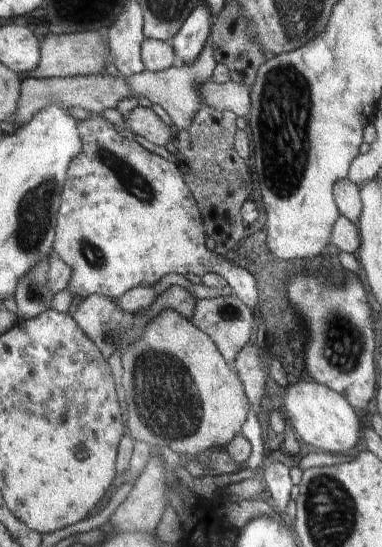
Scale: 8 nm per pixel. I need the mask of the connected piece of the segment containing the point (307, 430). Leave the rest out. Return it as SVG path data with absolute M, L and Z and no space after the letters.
M298 380L292 385L284 387L284 404L282 414L285 421L296 432L296 435L320 449L326 454L352 453L360 445L360 431L362 428L352 406L335 390L316 382Z

